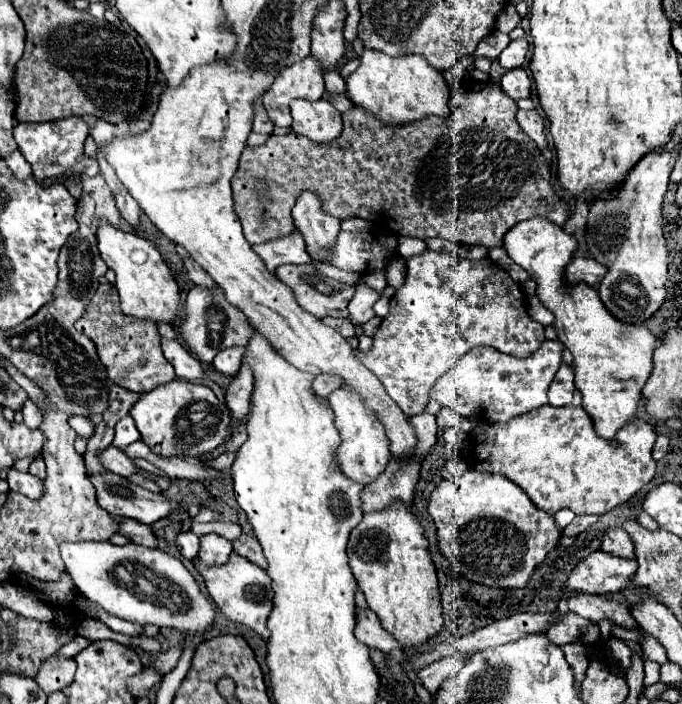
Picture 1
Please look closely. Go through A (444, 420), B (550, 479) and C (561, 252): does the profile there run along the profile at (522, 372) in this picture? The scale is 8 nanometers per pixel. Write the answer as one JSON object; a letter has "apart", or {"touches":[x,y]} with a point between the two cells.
{"A":{"touches":[453,410]},"B":{"touches":[519,414]},"C":{"touches":[562,343]}}

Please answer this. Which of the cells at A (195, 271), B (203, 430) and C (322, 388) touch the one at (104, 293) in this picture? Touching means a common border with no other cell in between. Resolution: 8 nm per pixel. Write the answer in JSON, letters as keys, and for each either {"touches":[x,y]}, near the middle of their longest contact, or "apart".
{"A":"apart","B":{"touches":[157,386]},"C":"apart"}

